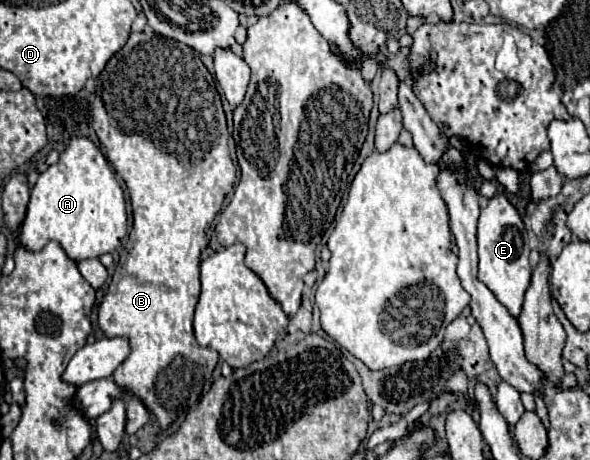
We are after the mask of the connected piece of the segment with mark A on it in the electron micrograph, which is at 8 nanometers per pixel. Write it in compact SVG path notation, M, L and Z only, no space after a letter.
M88 138L70 140L60 162L48 166L30 190L28 210L20 226L20 246L38 252L50 240L58 240L68 258L80 262L114 252L124 236L124 194L108 160Z

